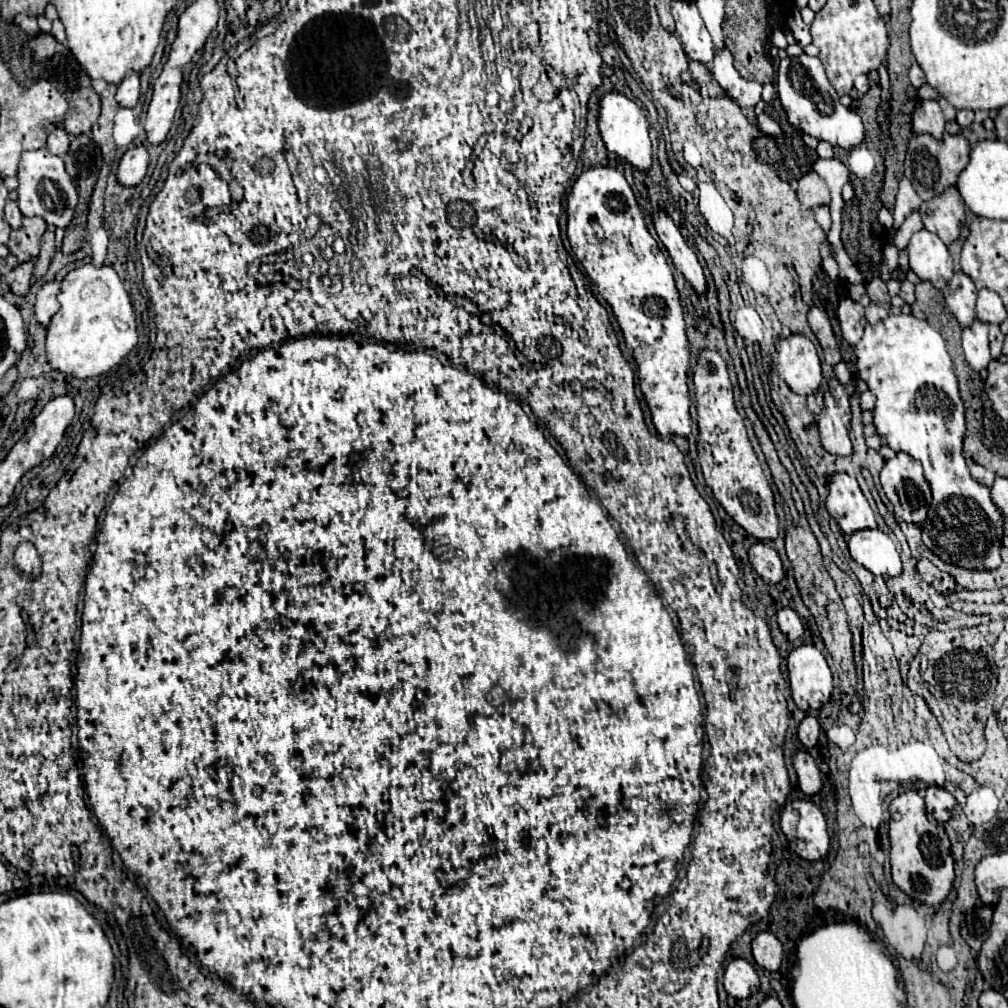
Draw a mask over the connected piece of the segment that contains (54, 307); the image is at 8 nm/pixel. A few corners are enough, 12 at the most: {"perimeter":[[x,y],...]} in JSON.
{"perimeter":[[61,281],[45,283],[35,301],[35,317],[49,325],[59,311]]}

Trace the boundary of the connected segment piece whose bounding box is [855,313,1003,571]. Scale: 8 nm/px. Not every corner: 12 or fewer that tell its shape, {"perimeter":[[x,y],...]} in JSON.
{"perimeter":[[891,313],[855,345],[883,445],[919,459],[923,543],[997,569],[1003,519],[963,455],[943,337]]}

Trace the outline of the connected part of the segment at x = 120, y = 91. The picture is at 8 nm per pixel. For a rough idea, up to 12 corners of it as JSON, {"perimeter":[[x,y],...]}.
{"perimeter":[[129,71],[119,83],[115,99],[121,107],[139,101],[139,73]]}

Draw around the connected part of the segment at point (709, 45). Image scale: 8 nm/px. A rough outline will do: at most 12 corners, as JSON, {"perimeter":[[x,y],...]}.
{"perimeter":[[693,1],[671,15],[689,58],[709,67],[713,39]]}

